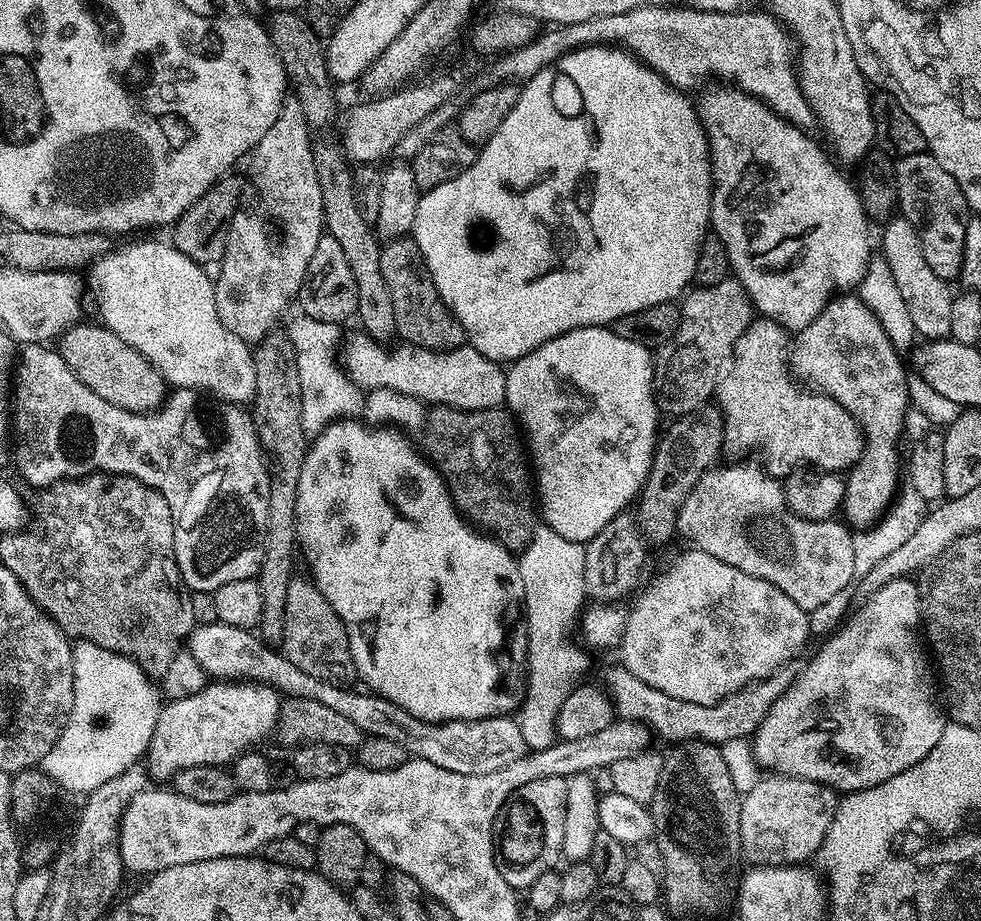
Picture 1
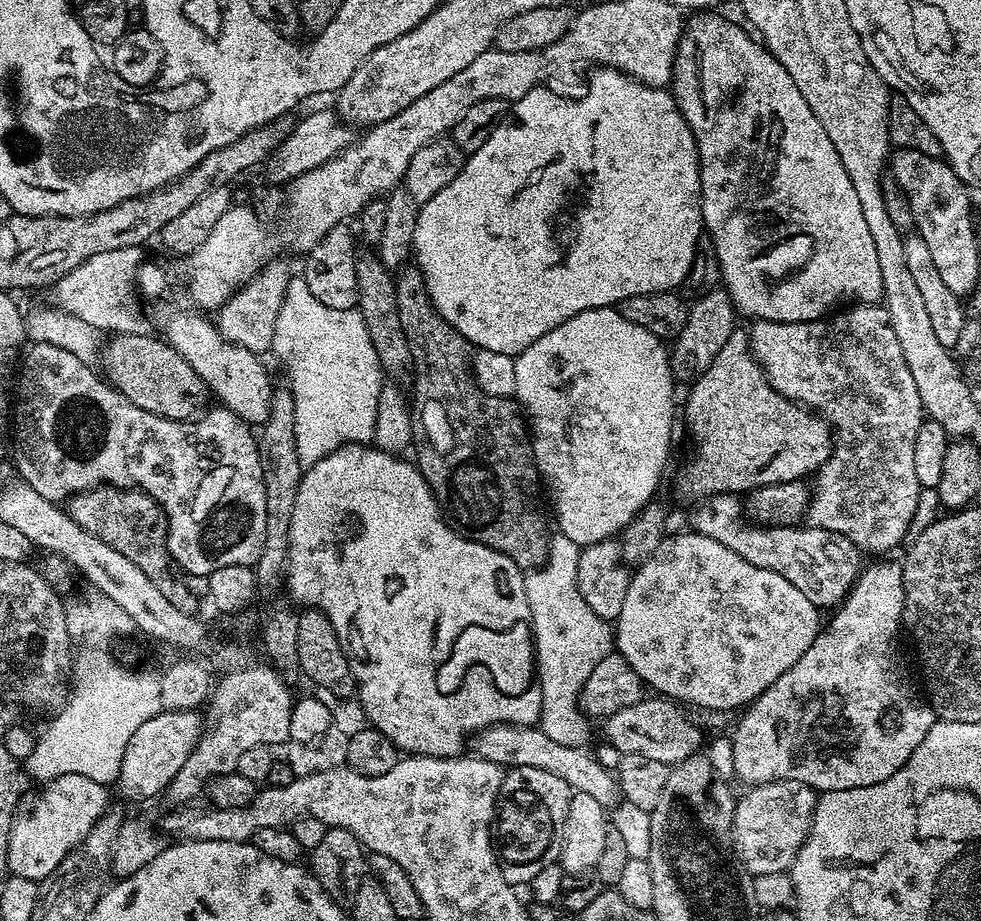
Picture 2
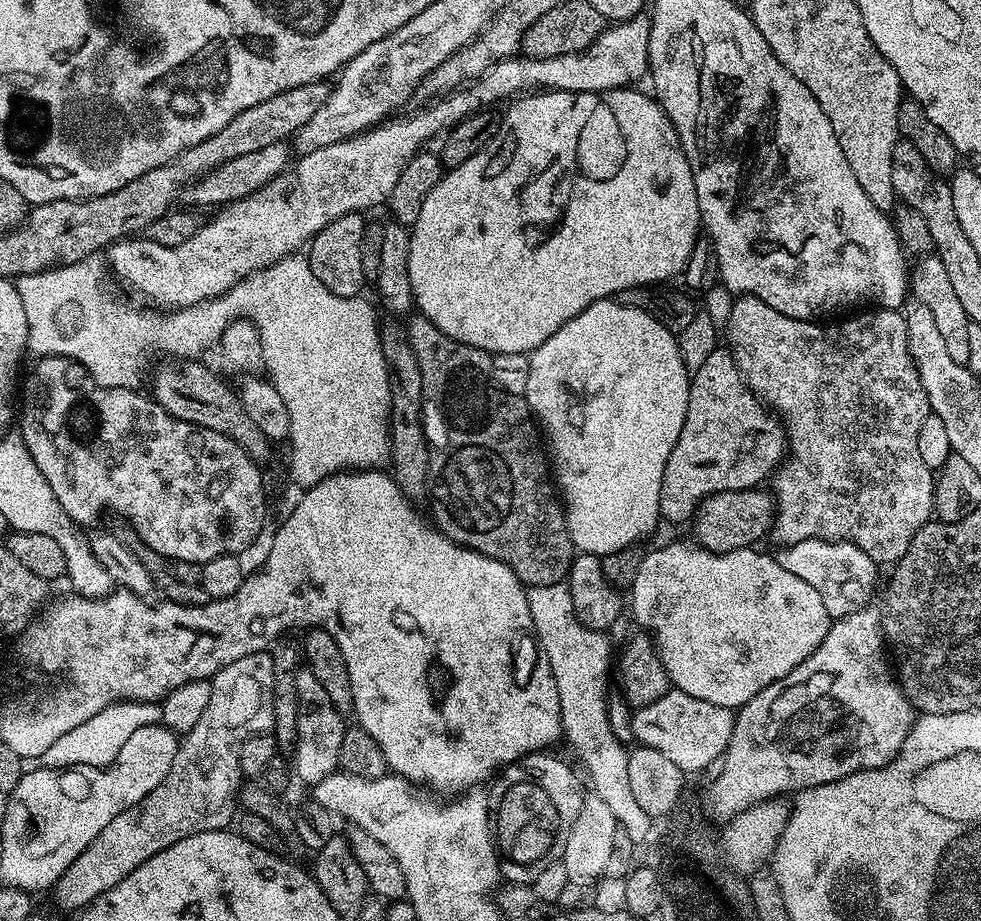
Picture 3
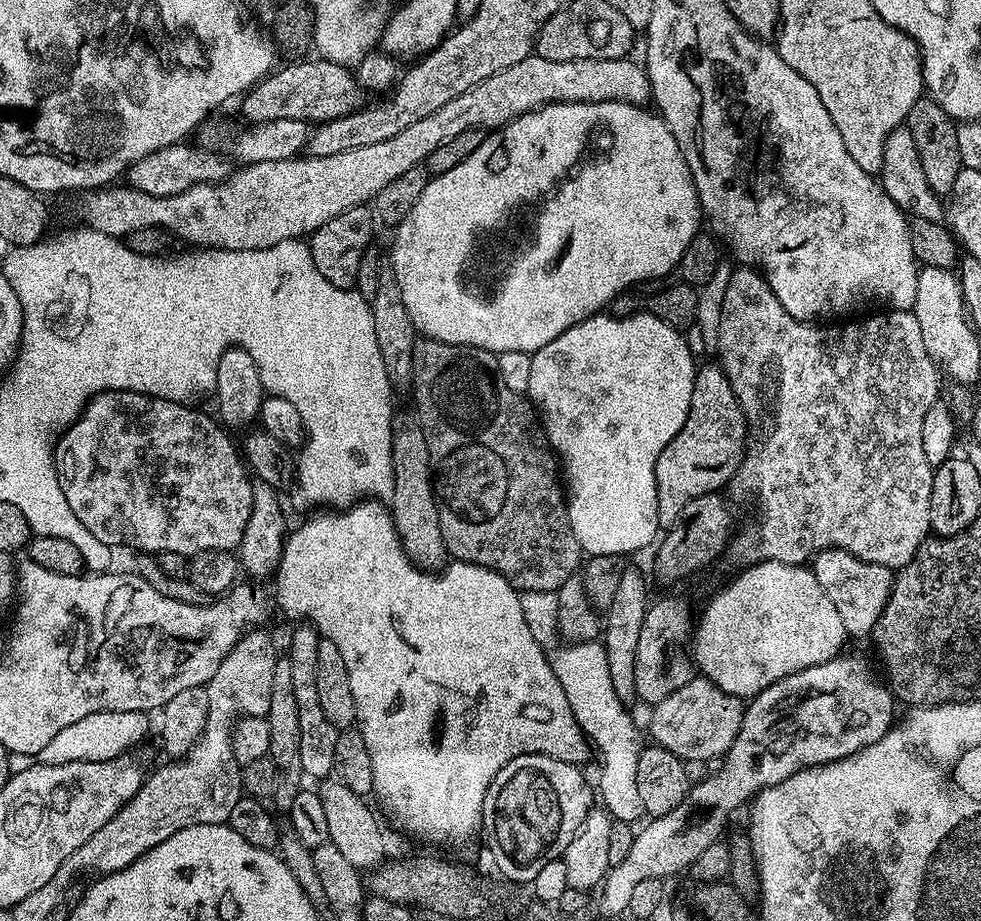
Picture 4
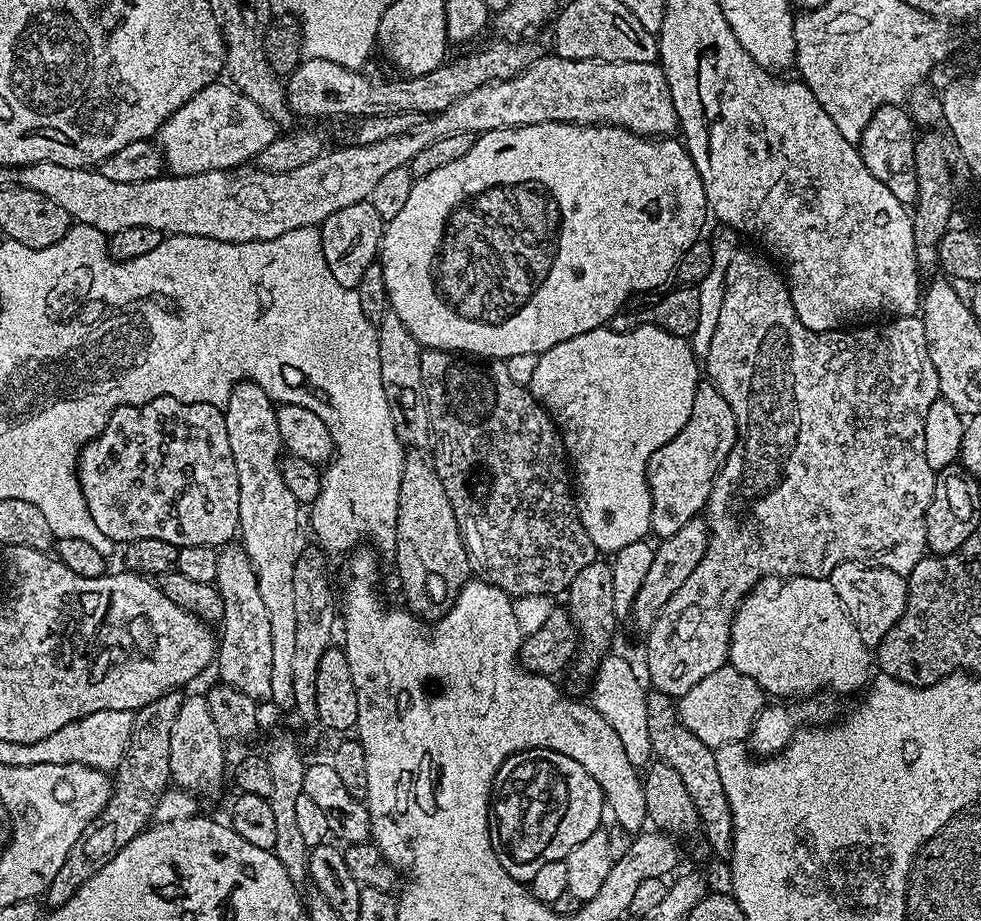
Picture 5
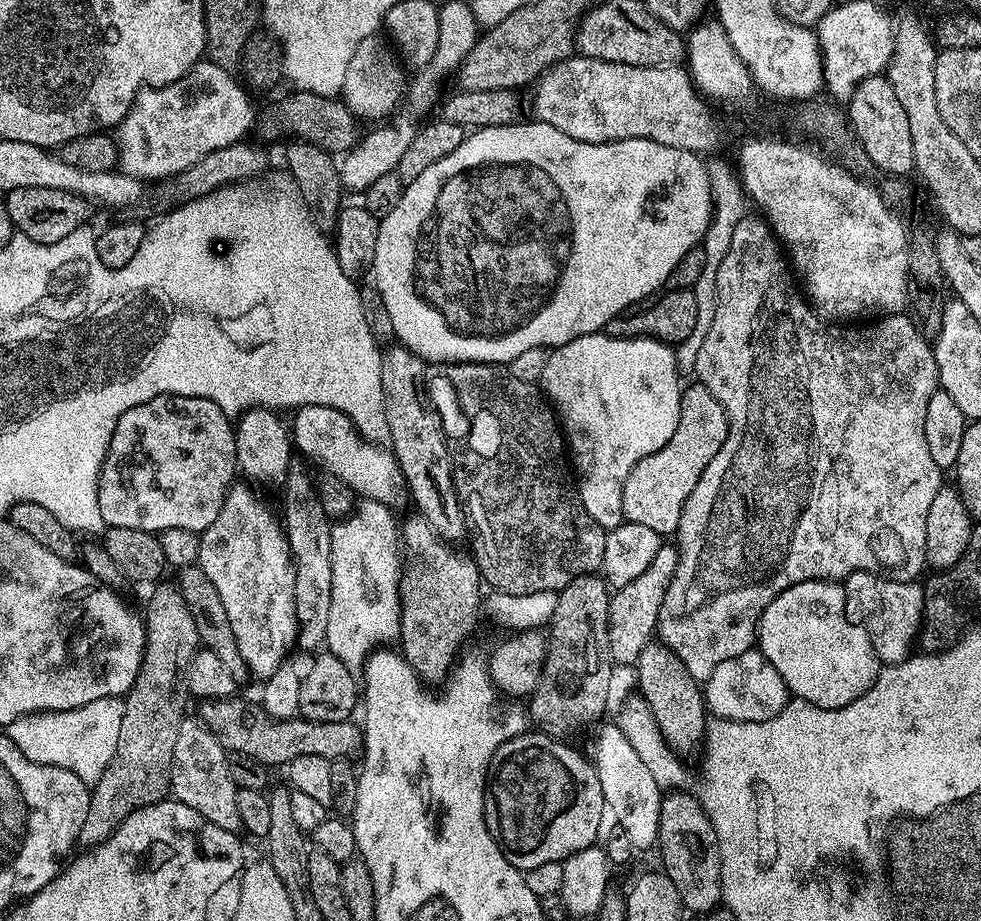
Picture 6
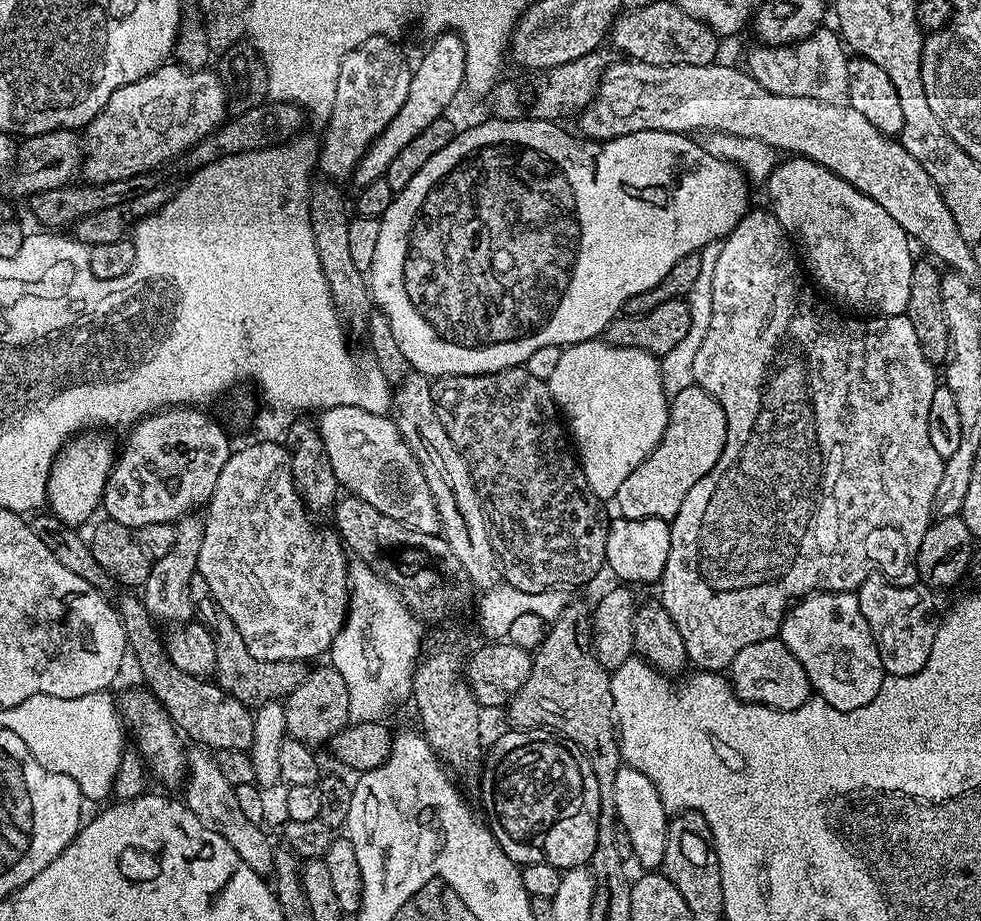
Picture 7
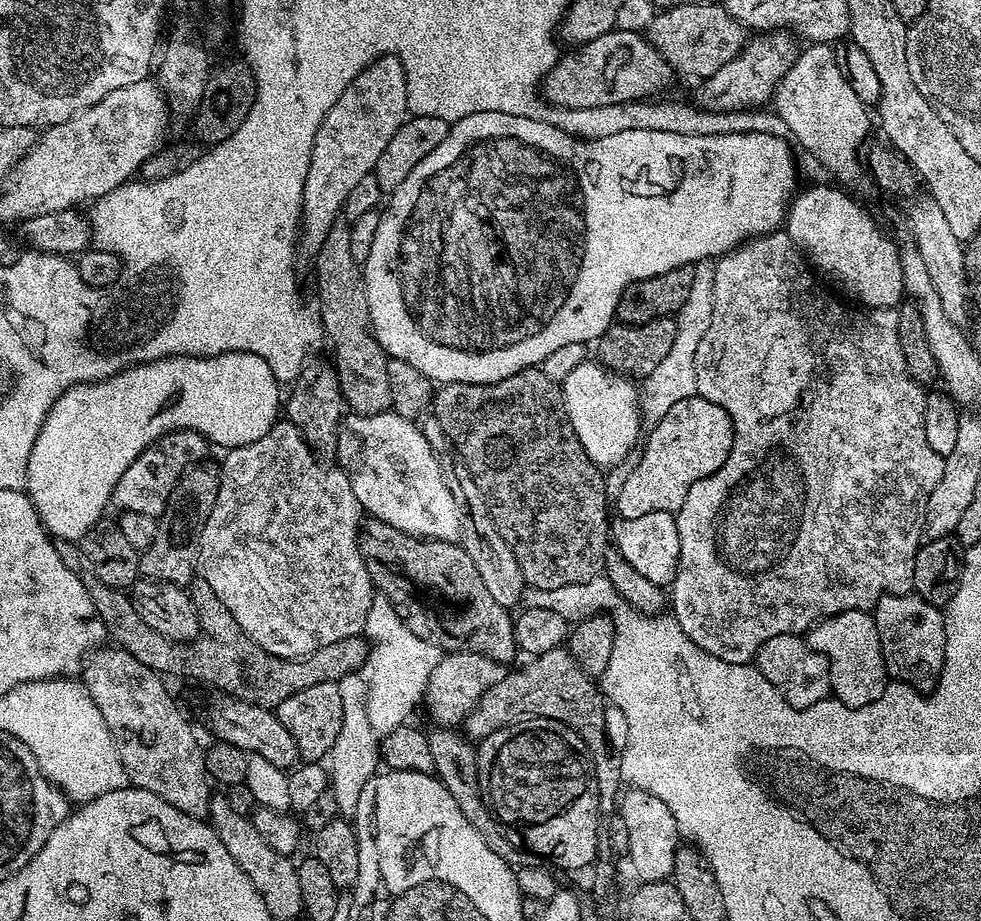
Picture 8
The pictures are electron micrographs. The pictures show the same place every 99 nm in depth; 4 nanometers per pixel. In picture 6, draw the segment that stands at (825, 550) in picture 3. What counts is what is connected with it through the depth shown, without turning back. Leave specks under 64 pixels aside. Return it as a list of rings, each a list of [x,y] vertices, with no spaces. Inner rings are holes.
[[[852,572],[842,587],[844,607],[864,625],[881,665],[903,664],[913,655],[924,622],[924,590],[916,580],[894,580],[875,572]]]

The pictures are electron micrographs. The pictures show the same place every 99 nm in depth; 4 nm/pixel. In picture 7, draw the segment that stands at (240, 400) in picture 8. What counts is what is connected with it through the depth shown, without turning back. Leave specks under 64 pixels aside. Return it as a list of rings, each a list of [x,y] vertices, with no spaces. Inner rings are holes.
[[[77,435],[61,448],[48,475],[46,504],[63,524],[81,526],[101,507],[104,487],[114,465],[114,448],[100,436]]]

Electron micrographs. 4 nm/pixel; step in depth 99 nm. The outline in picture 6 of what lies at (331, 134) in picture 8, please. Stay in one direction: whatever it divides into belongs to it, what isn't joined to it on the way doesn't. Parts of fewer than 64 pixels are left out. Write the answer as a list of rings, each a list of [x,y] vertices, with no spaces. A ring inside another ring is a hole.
[[[377,34],[358,42],[358,50],[354,50],[354,58],[350,58],[350,66],[346,70],[342,93],[349,112],[353,112],[361,121],[387,121],[396,112],[395,108],[401,107],[406,95],[406,78],[404,80],[404,68],[400,62],[401,57],[383,35]]]

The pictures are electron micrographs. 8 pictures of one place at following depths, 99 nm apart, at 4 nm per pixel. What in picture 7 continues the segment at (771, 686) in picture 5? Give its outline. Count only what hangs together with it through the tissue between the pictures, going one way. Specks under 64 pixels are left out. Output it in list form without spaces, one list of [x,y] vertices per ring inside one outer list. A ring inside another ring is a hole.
[[[815,591],[810,596],[803,597],[789,607],[780,623],[778,638],[794,654],[794,658],[808,675],[809,685],[818,691],[819,699],[826,701],[834,710],[849,712],[866,706],[878,694],[885,678],[880,651],[876,645],[874,634],[860,610],[856,592],[822,592]]]

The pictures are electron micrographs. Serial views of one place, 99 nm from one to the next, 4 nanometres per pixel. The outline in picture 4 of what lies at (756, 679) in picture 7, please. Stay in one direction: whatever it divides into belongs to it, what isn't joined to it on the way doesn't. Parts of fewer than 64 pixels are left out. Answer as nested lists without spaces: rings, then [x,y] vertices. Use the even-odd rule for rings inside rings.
[[[693,678],[651,709],[653,741],[685,762],[723,757],[742,726],[745,707],[741,697],[726,694],[711,680]]]

